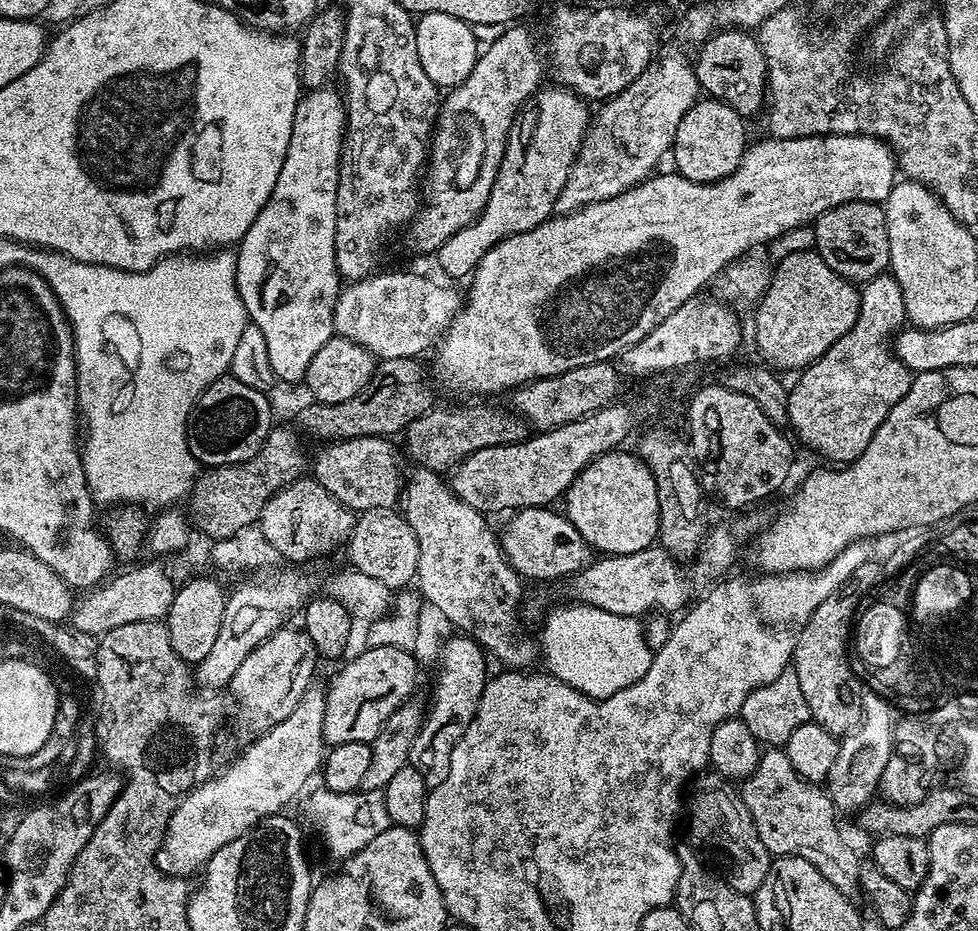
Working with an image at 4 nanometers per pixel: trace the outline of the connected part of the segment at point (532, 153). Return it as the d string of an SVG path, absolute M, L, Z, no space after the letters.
M521 115L508 135L508 145L490 198L470 230L454 234L434 254L434 260L448 276L460 280L475 272L478 262L500 240L507 236L534 230L543 220L555 213L555 199L567 182L571 166L584 140L585 129L576 124L563 124L560 120L531 120Z

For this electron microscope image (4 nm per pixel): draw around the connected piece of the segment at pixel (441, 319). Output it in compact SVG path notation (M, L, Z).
M377 271L364 280L345 283L334 306L334 332L370 350L377 361L420 358L444 335L462 307L462 296L452 288L416 272Z

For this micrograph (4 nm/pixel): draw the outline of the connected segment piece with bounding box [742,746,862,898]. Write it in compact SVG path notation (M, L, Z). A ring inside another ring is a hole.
M772 746L767 750L761 751L760 761L758 766L748 776L748 779L743 781L742 795L746 802L746 810L750 810L750 818L754 818L754 826L758 830L758 838L762 838L762 846L766 846L766 850L772 853L773 857L777 856L797 856L798 858L806 858L806 862L810 862L810 866L814 866L822 874L822 878L826 878L826 882L830 882L830 886L834 886L843 896L849 898L856 898L861 895L862 889L860 886L860 861L859 855L855 856L852 853L852 848L846 841L840 837L840 828L836 825L836 816L838 817L838 809L832 802L832 797L828 795L827 791L821 785L811 784L806 778L802 778L798 774L798 770L794 770L794 766L790 766L790 758L779 747Z

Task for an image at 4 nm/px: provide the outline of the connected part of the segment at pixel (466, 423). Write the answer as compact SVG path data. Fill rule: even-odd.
M440 408L419 416L406 429L408 452L417 465L429 468L431 472L447 473L449 470L486 447L518 443L529 435L530 428L525 421L511 411L499 412L496 408Z

